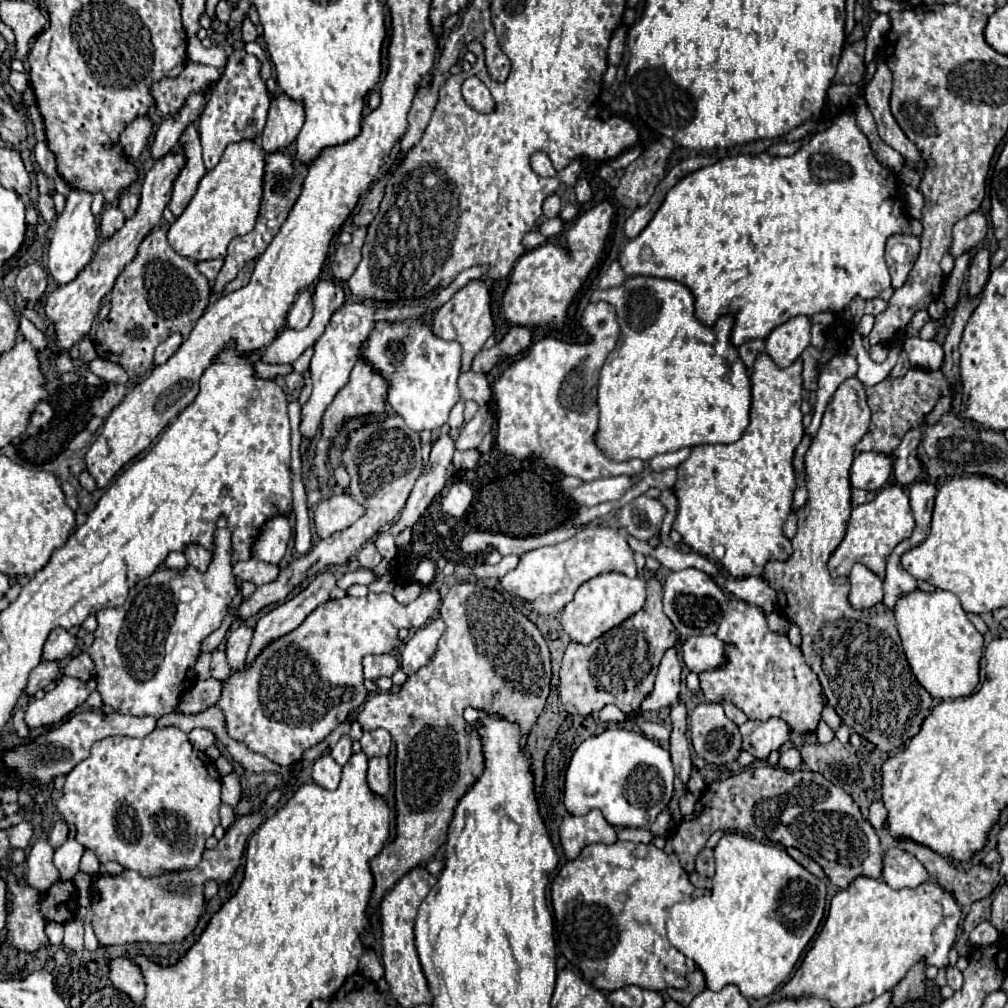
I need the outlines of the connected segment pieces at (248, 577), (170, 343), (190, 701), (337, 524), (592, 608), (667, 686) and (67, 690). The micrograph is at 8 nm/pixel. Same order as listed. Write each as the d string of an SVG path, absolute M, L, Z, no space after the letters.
M250 558L246 562L238 560L232 564L232 574L236 578L240 578L242 582L252 582L256 586L262 586L262 584L268 584L272 582L276 576L278 576L278 566L272 566L272 564L266 564L266 562L260 562L256 558Z
M174 332L174 334L170 334L158 348L156 348L156 356L154 356L154 364L160 364L160 362L166 362L178 348L180 348L180 344L184 342L184 338L182 338L182 334L180 332Z
M216 678L198 680L188 692L180 696L180 702L172 710L172 714L190 716L190 714L206 712L208 708L216 706L216 702L222 698L222 692L224 692L224 684L220 680Z
M336 494L322 500L314 510L314 524L320 538L328 538L334 532L346 530L358 518L362 518L366 508L348 494Z
M608 572L600 574L588 582L584 582L578 590L576 596L570 604L564 606L562 610L562 628L564 632L580 644L590 644L594 638L602 636L610 628L618 626L626 618L634 616L638 610L642 610L644 600L646 600L646 582L644 578L628 578L620 572Z
M672 648L672 650L668 650L668 654L664 654L654 688L642 700L640 710L642 712L660 712L662 708L668 708L672 702L676 702L678 688L680 688L680 672L682 672L682 666L678 662L678 654Z
M64 676L52 692L46 692L42 700L34 700L26 708L24 722L30 730L54 726L62 722L76 706L80 706L88 694L96 688L96 682L80 682L78 678Z

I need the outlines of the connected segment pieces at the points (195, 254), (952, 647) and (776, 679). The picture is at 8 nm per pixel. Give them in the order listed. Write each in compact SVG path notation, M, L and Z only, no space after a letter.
M238 142L232 144L224 150L224 156L220 164L212 170L206 172L206 176L200 180L198 190L182 216L176 218L174 224L168 228L168 242L170 246L184 258L190 258L192 262L204 262L204 260L216 260L216 258L226 258L226 248L232 238L248 234L258 216L260 208L260 198L262 198L262 178L264 178L264 152L256 142Z
M916 590L900 598L894 608L894 616L898 624L898 634L902 638L904 654L910 662L916 680L934 698L940 700L970 696L980 680L978 672L984 638L968 620L956 594L946 590Z
M730 600L728 614L724 616L724 622L720 624L716 636L726 642L726 662L710 672L700 674L700 690L706 696L708 702L724 704L732 702L736 708L740 708L750 720L768 720L768 718L782 718L790 732L804 736L804 734L814 734L820 720L822 720L822 710L824 710L824 696L822 696L822 686L818 676L810 670L806 664L802 652L798 646L792 646L788 636L776 634L768 628L764 612L748 602L742 600Z

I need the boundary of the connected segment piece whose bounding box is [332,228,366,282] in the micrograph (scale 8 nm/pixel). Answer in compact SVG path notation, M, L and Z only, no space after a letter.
M358 228L354 234L352 234L352 242L346 244L346 246L340 246L334 254L334 260L332 260L332 276L334 280L338 282L346 282L358 262L360 262L360 248L364 244L364 236L366 236L366 228Z

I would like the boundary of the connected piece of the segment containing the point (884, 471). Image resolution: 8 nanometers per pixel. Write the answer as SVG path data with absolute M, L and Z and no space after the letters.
M860 452L854 456L850 468L850 484L852 488L876 492L886 484L890 470L892 470L892 458L888 454Z

